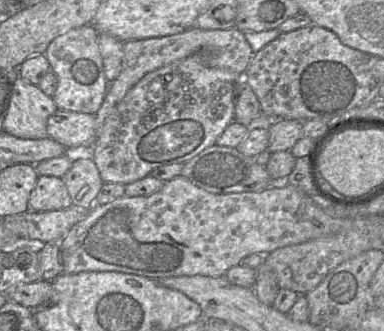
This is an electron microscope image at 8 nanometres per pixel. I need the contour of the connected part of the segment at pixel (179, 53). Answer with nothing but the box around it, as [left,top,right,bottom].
[96,28,254,138]

